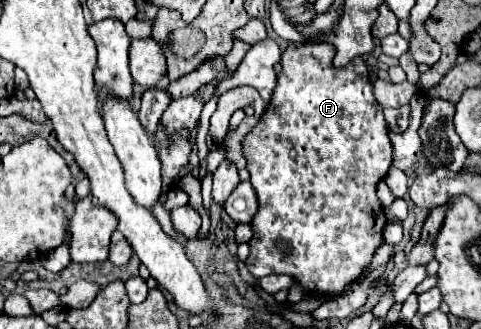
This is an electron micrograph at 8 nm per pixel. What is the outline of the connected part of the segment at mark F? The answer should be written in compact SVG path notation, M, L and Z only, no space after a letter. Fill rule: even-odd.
M303 44L303 46L289 46L283 56L281 56L281 74L277 76L277 86L273 90L271 102L265 108L265 114L261 116L259 124L247 134L247 138L243 140L243 154L247 158L247 170L251 174L251 184L257 192L257 214L251 220L251 228L253 228L253 238L249 240L251 246L251 254L247 258L247 270L259 278L259 276L271 276L271 274L285 274L291 276L297 284L301 284L307 294L311 296L329 296L329 294L341 294L345 288L349 288L351 284L355 284L363 272L369 268L369 264L373 262L373 254L385 244L385 236L383 236L383 228L387 224L383 206L375 194L377 182L385 178L385 174L391 168L391 160L393 160L393 146L389 142L387 136L387 126L385 126L385 118L383 118L383 110L379 106L379 102L375 100L373 94L373 84L369 82L369 70L365 66L365 62L361 58L351 60L345 68L335 68L333 66L333 56L335 56L335 48L331 44ZM281 238L283 242L289 244L287 250L277 248L275 240Z

